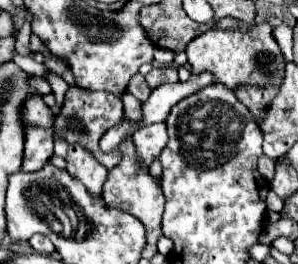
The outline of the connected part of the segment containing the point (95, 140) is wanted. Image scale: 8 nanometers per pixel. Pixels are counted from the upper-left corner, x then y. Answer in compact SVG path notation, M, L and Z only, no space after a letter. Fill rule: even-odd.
M69 87L69 91L65 95L63 111L55 121L55 131L59 135L63 135L67 143L81 143L83 147L89 147L105 167L115 167L121 161L121 153L103 153L99 149L99 139L111 127L121 125L121 121L123 121L123 103L117 95L113 95L113 93L87 93L85 89Z

